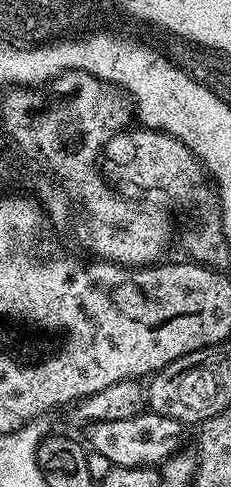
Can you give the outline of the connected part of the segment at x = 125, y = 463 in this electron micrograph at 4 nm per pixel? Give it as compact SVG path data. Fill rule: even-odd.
M143 411L132 419L95 422L89 429L91 429L89 448L95 453L105 455L111 466L141 469L161 466L181 450L178 448L182 445L184 425L176 419Z

